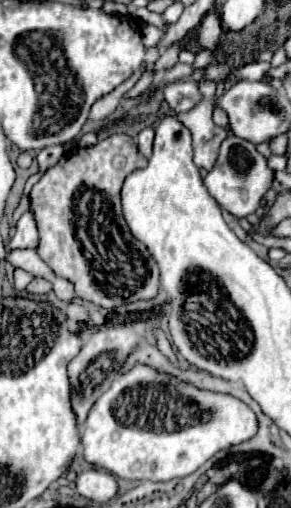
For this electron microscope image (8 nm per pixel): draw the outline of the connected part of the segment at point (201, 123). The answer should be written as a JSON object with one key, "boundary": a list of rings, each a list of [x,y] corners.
{"boundary":[[[198,80],[198,90],[202,94],[200,102],[192,110],[178,114],[178,120],[192,132],[194,162],[202,170],[214,168],[218,160],[218,148],[222,140],[228,136],[226,128],[220,128],[212,122],[212,102],[216,98],[216,86],[216,80]]]}

